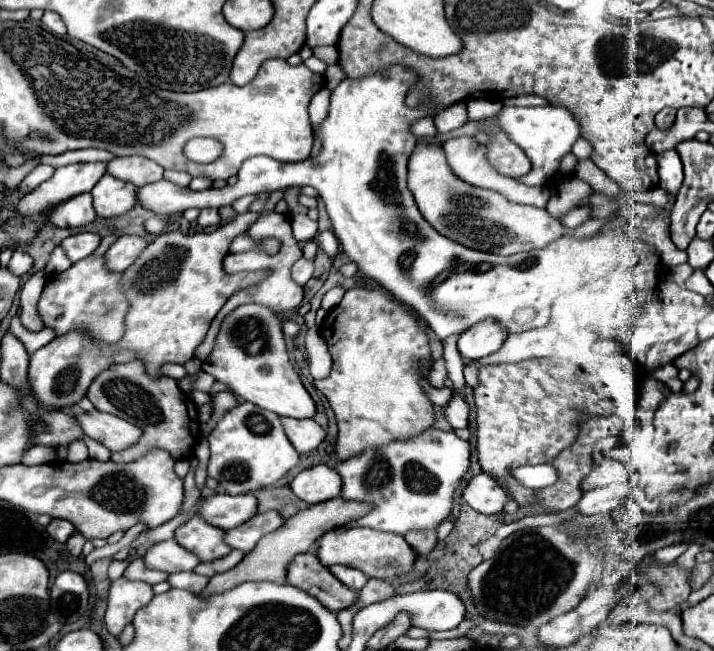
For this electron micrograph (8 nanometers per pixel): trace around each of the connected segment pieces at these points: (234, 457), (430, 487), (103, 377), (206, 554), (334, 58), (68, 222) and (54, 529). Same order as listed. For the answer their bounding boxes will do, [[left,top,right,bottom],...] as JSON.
[[208,401,298,495],[334,429,470,535],[86,361,200,463],[174,515,232,563],[314,47,338,65],[50,193,96,229],[46,519,76,543]]

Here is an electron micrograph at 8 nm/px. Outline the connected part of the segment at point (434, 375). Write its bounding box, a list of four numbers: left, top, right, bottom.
[428,359,446,387]

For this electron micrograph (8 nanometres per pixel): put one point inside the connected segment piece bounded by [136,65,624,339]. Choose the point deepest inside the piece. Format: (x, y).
(360, 172)

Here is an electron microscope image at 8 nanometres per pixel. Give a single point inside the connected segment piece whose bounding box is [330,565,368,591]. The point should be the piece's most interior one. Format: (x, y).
(352, 578)

